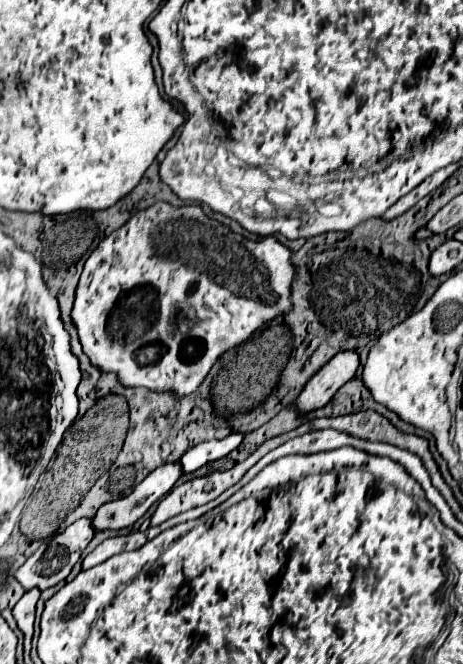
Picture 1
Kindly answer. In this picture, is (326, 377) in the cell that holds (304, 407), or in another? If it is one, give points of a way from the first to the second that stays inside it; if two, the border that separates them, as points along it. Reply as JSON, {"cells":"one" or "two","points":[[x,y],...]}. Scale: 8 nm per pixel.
{"cells":"one","points":[[318,392]]}

